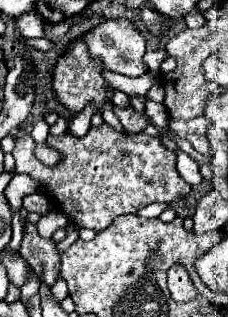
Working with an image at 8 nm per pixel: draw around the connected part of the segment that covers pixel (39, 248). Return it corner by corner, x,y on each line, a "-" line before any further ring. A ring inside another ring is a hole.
26,222
24,224
24,238
22,238
22,248
20,256
34,268
36,276
46,282
54,284
56,276
60,274
60,254
56,250
54,240
44,240
36,232
36,226

